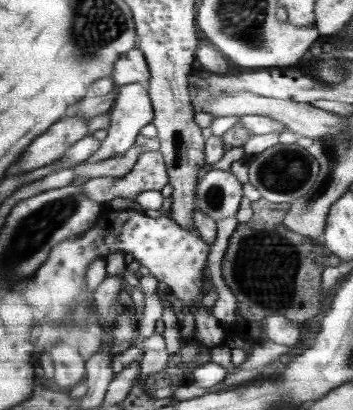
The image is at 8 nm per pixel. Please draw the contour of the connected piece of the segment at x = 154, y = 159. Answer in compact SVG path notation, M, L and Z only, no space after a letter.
M159 150L144 151L130 172L122 178L88 179L80 188L85 197L106 206L114 198L136 198L146 190L158 190L169 183L169 176Z

